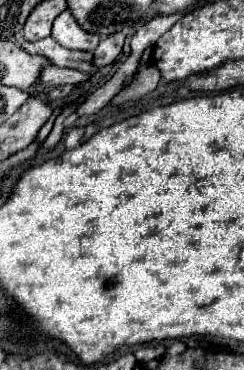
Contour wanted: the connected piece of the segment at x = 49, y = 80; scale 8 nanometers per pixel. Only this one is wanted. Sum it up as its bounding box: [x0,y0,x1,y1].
[40,65,88,87]

